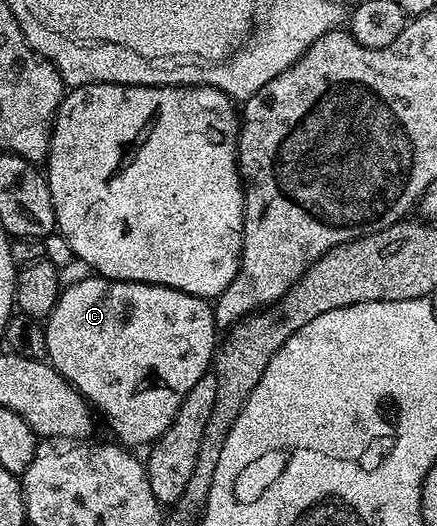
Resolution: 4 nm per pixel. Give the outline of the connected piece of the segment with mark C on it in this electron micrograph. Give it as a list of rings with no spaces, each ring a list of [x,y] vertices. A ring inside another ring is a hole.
[[[89,276],[74,282],[70,287],[63,289],[58,295],[56,304],[52,308],[50,317],[45,319],[44,329],[46,331],[46,358],[55,370],[59,370],[82,397],[95,411],[97,409],[106,417],[110,430],[115,434],[121,445],[127,448],[138,448],[134,446],[149,447],[158,441],[159,436],[167,430],[180,408],[180,404],[186,398],[186,393],[211,369],[216,353],[216,338],[214,342],[214,307],[207,299],[198,298],[195,294],[173,290],[167,286],[153,286],[147,282],[112,282],[109,278],[101,276]]]

